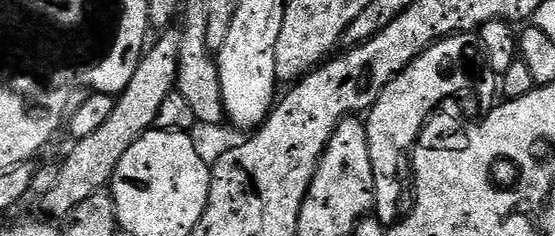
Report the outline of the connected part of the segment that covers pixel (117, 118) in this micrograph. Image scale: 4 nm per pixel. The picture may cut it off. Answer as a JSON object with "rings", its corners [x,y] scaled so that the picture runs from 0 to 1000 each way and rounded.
{"rings":[[[297,131],[290,148],[297,153],[281,191],[276,182],[261,216],[259,242],[249,263],[249,297],[241,297],[241,331],[234,331],[234,364],[227,364],[227,381],[207,411],[209,445],[205,466],[198,466],[198,500],[191,500],[191,517],[184,517],[184,534],[177,534],[177,551],[169,551],[169,568],[155,568],[155,585],[137,593],[132,606],[133,619],[124,636],[123,665],[112,678],[108,695],[105,775],[92,797],[90,822],[83,822],[76,839],[76,864],[90,911],[115,915],[114,924],[128,919],[130,894],[141,873],[148,873],[148,856],[155,856],[155,839],[162,839],[162,822],[189,809],[200,784],[205,720],[213,720],[213,686],[220,686],[220,653],[227,653],[227,636],[234,636],[234,619],[241,619],[241,602],[249,602],[249,585],[263,572],[279,530],[285,462],[292,449],[299,398],[312,390],[317,369],[317,314],[321,305],[317,254],[324,242],[328,153],[323,131],[310,131]]]}

